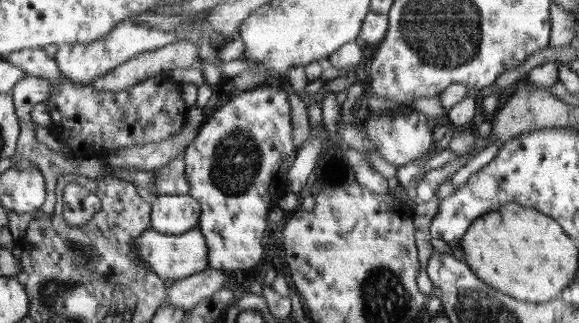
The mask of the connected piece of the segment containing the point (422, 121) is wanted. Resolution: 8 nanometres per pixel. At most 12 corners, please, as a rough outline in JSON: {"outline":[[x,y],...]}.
{"outline":[[370,114],[367,139],[396,166],[434,147],[427,116]]}

